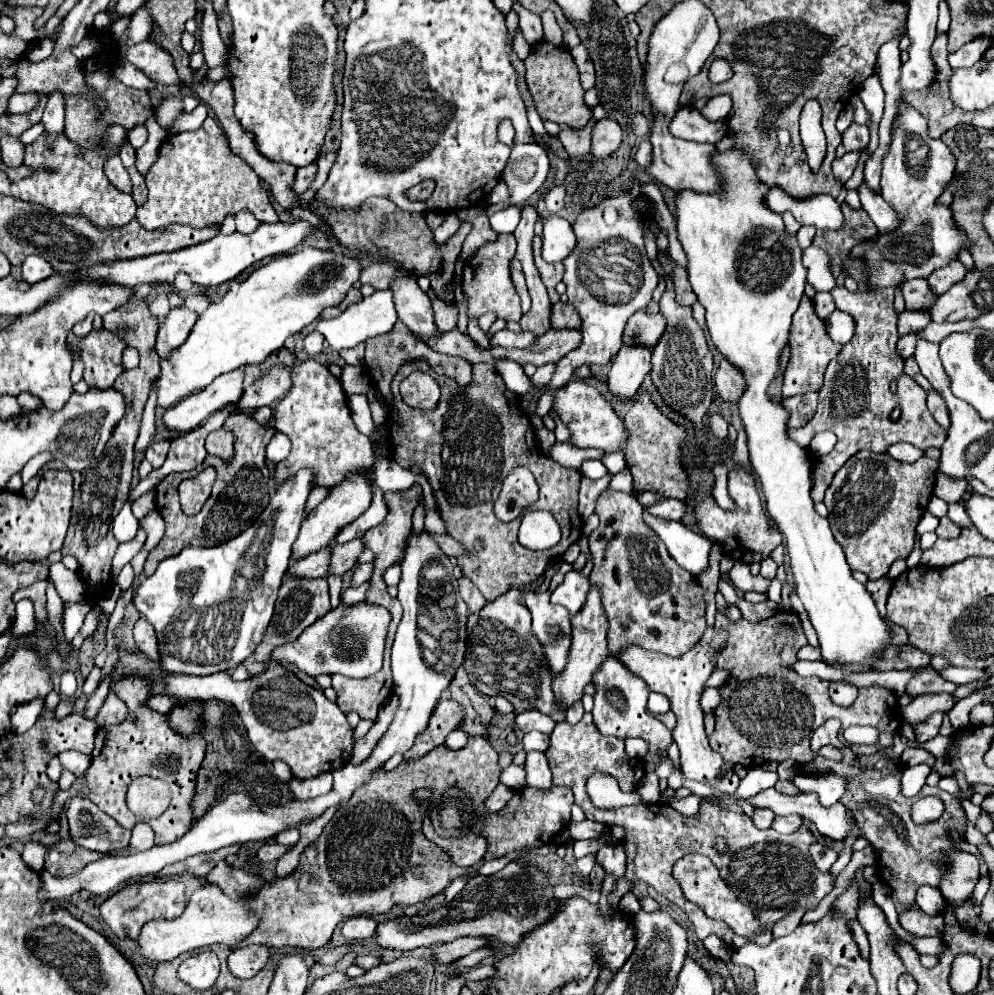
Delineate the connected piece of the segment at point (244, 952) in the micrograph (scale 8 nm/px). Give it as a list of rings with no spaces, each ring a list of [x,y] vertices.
[[[250,944],[244,948],[234,948],[228,958],[228,968],[238,978],[252,978],[258,974],[270,958],[270,948],[260,944]]]

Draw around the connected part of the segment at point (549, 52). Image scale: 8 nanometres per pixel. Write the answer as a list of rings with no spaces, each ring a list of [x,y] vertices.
[[[540,40],[532,44],[528,58],[524,60],[526,66],[526,84],[536,102],[536,110],[544,120],[556,120],[560,124],[570,124],[572,128],[584,128],[592,116],[590,106],[584,102],[584,88],[580,84],[578,66],[564,46],[554,46],[548,40]]]

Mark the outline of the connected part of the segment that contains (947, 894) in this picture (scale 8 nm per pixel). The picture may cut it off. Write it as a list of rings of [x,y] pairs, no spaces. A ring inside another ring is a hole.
[[[952,850],[948,860],[952,868],[948,876],[940,882],[940,892],[948,904],[960,906],[972,896],[974,886],[978,882],[978,858],[968,852]]]

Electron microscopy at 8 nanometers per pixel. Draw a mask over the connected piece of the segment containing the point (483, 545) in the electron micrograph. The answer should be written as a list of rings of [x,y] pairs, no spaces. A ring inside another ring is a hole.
[[[416,360],[400,366],[392,380],[394,402],[400,416],[400,428],[396,432],[398,438],[394,440],[394,460],[404,468],[408,468],[408,464],[418,464],[422,468],[440,504],[448,534],[462,542],[472,554],[470,558],[458,558],[464,576],[478,586],[486,600],[494,600],[508,588],[534,586],[552,558],[560,558],[560,554],[564,554],[568,546],[580,538],[582,518],[578,518],[578,484],[582,474],[540,456],[542,452],[536,448],[536,434],[528,414],[522,412],[520,404],[516,404],[518,396],[508,392],[502,376],[496,370],[486,368],[484,364],[472,366],[474,386],[470,386],[470,390],[462,390],[458,384],[454,384],[454,380],[435,373],[426,361]],[[416,370],[430,374],[442,386],[438,408],[416,410],[406,408],[402,402],[398,386]],[[518,466],[532,470],[540,486],[540,500],[536,502],[536,508],[550,512],[562,528],[562,540],[552,550],[534,552],[522,548],[518,542],[520,520],[502,522],[494,514],[494,502],[500,496],[502,484]]]

